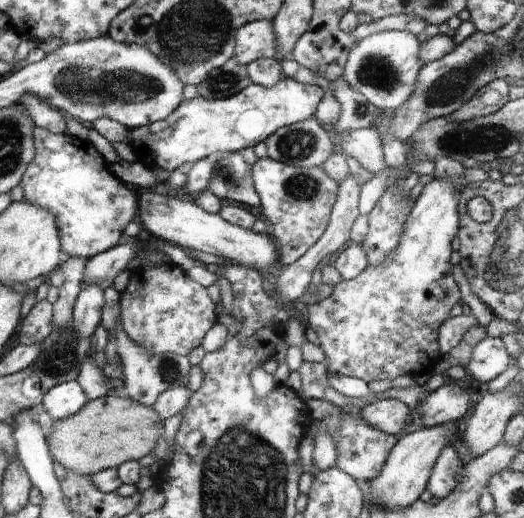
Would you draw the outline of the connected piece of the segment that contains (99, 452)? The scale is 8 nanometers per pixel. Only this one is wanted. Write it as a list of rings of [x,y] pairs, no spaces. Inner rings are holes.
[[[108,394],[89,400],[76,415],[54,421],[47,445],[54,461],[68,471],[89,476],[128,461],[139,461],[152,453],[163,436],[162,430],[163,422],[152,407],[128,396]]]

